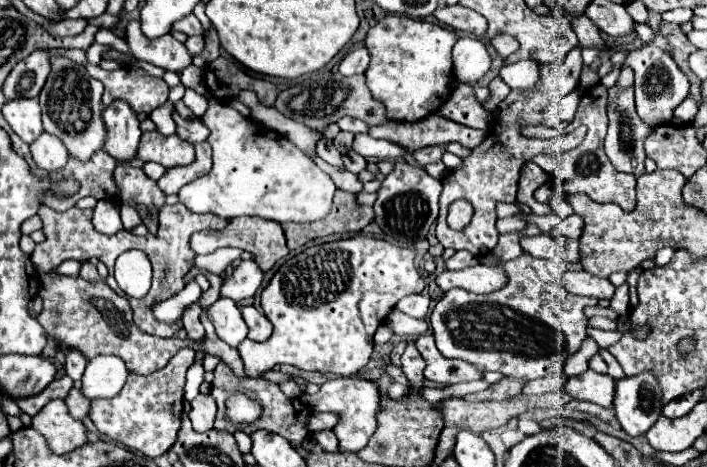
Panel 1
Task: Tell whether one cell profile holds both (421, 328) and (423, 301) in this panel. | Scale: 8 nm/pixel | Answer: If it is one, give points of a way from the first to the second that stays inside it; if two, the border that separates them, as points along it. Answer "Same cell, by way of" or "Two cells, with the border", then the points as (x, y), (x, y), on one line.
Two cells, with the border (396, 307), (397, 310), (400, 310), (402, 313), (408, 314), (413, 318), (425, 319)

